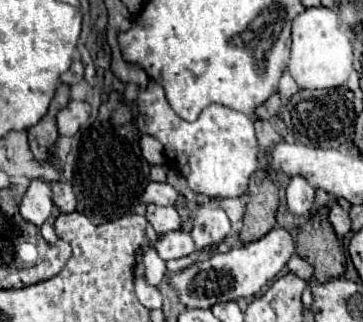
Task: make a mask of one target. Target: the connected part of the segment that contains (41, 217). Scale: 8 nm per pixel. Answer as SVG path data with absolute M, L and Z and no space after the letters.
M32 179L28 191L22 197L20 203L20 215L34 223L34 225L42 225L44 221L48 221L52 211L52 187L50 183L46 183L44 179Z

